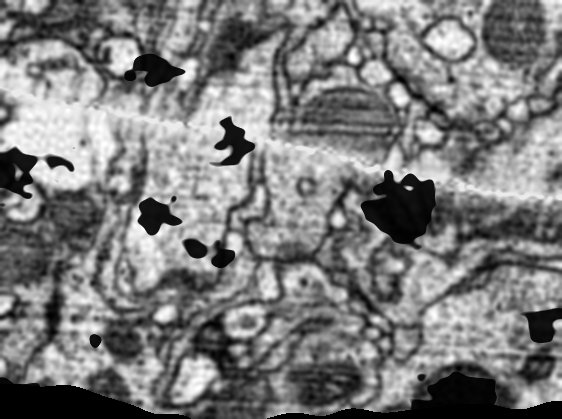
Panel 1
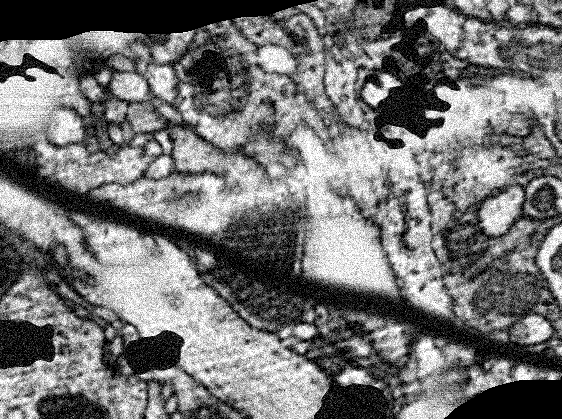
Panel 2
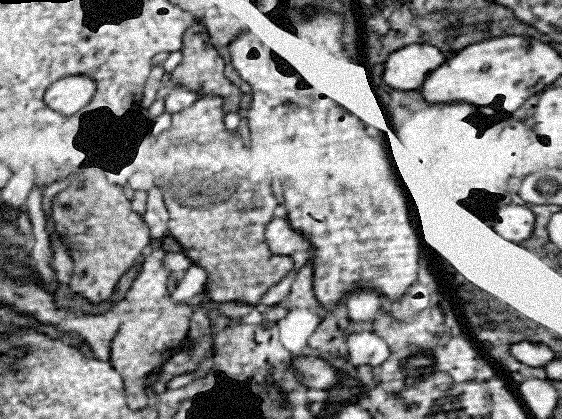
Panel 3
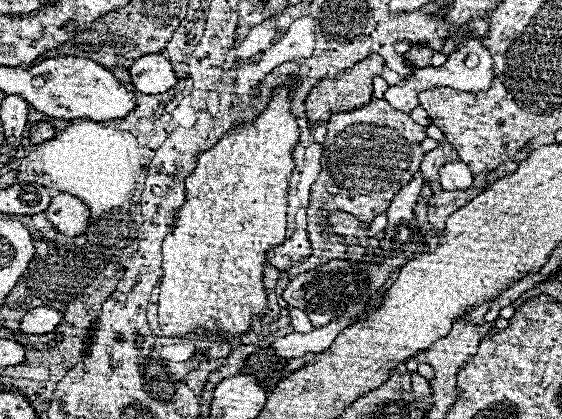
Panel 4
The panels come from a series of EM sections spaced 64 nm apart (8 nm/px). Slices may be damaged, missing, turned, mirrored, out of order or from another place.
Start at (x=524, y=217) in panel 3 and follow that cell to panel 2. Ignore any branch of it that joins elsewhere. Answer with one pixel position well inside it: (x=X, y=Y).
(x=498, y=214)

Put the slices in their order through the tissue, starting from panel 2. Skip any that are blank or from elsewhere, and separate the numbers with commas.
2, 4, 1, 3

